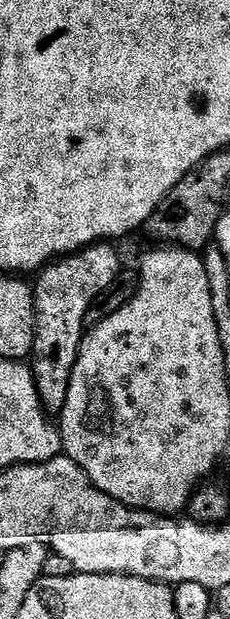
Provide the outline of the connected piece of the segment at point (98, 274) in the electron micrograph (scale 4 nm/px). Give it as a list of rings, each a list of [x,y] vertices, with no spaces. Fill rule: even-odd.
[[[102,242],[91,244],[79,252],[70,252],[45,265],[36,277],[33,301],[37,311],[37,333],[31,353],[31,367],[33,381],[46,413],[60,414],[67,402],[67,390],[71,390],[75,362],[87,331],[85,319],[89,316],[89,303],[99,299],[116,282],[121,272],[121,256],[113,247],[112,243]]]

